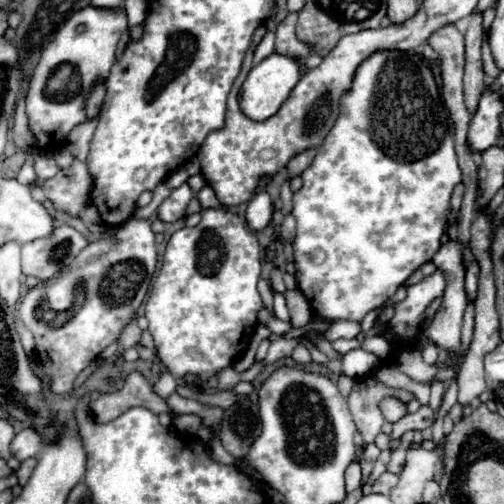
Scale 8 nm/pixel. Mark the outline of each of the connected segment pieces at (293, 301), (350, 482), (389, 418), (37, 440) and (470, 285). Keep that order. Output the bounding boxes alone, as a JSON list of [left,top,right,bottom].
[[284,290,312,328],[346,462,362,492],[380,396,408,424],[10,428,42,460],[466,260,480,300]]

